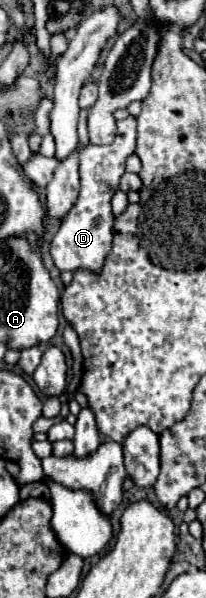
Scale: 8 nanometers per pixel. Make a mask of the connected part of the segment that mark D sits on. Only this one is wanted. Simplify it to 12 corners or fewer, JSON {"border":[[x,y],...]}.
{"border":[[135,117],[79,151],[79,199],[51,241],[59,271],[101,273]]}

